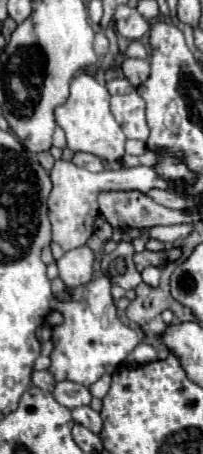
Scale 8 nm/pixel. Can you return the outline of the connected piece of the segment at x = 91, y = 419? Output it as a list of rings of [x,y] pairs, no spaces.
[[[82,405],[82,407],[72,409],[72,413],[80,413],[80,417],[72,417],[74,423],[80,423],[80,425],[84,425],[84,427],[90,429],[90,431],[100,433],[100,429],[102,429],[102,419],[100,419],[100,415],[98,415],[92,407]]]

